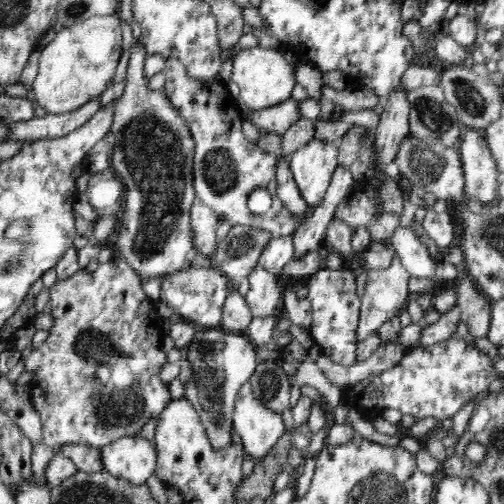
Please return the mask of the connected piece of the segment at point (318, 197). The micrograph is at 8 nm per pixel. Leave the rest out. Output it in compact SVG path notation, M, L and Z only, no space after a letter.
M314 138L291 154L290 170L310 209L322 203L334 169L339 164L338 157L337 143Z

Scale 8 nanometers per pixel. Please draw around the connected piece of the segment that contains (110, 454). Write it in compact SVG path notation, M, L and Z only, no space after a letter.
M141 433L122 436L116 442L103 446L100 451L103 470L128 483L145 484L155 472L155 443L146 440Z

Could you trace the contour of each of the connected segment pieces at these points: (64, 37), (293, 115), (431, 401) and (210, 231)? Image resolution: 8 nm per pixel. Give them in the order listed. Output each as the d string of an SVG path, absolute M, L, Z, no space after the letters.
M92 16L69 27L63 27L55 38L42 47L38 74L30 85L38 105L50 114L74 112L86 102L100 98L112 82L122 47L120 16Z
M290 98L270 108L262 110L250 109L247 120L263 133L268 131L275 132L283 137L290 126L301 118L302 116L300 116L300 111L298 111L296 100Z
M456 333L434 344L432 348L416 350L411 355L404 356L396 366L382 370L380 374L370 374L368 378L344 388L342 398L350 408L356 408L360 414L368 418L379 415L386 408L396 408L403 415L414 416L416 421L431 416L441 423L445 418L452 418L466 402L470 402L476 394L486 390L496 378L498 372L492 365L492 357L482 352L479 346L468 344Z
M198 200L191 209L189 225L192 228L194 252L210 257L217 250L217 227L220 219L214 210Z

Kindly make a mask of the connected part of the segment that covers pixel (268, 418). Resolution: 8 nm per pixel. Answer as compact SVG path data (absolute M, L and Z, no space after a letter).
M249 382L237 391L233 410L233 430L240 434L244 454L260 462L285 431L282 414L266 408L253 395Z

